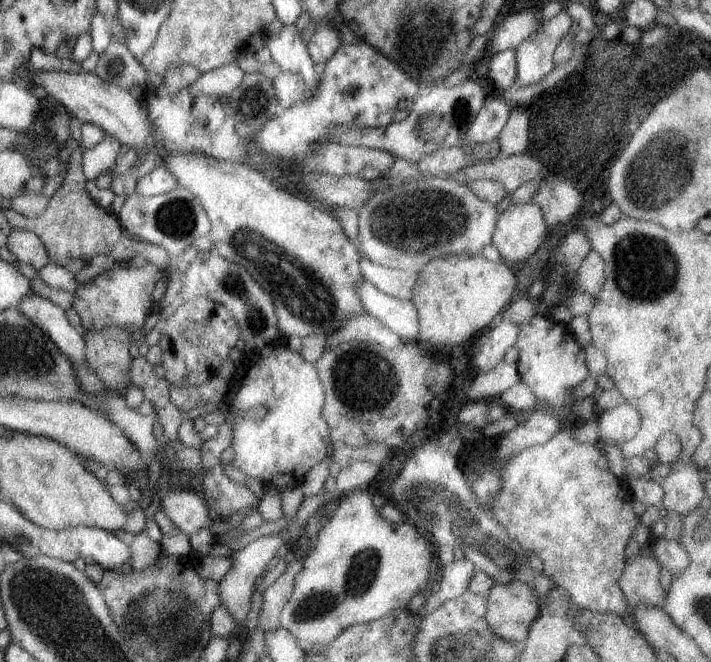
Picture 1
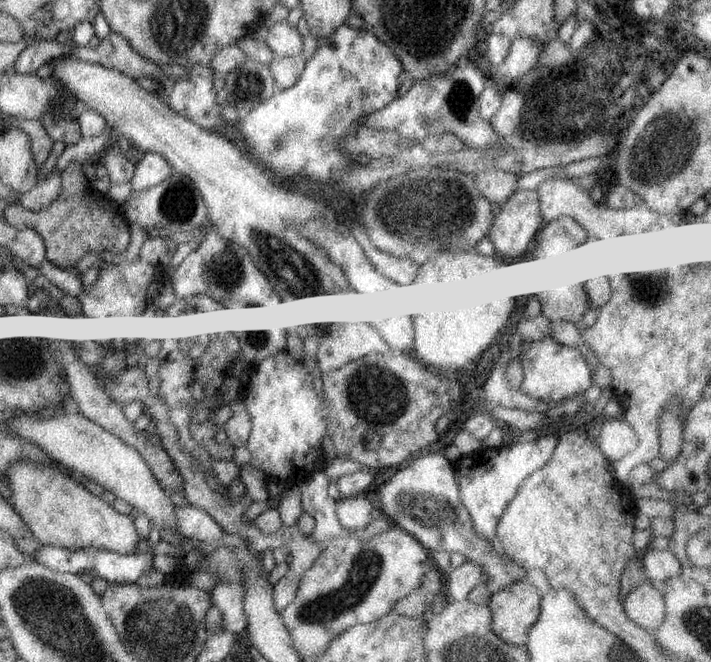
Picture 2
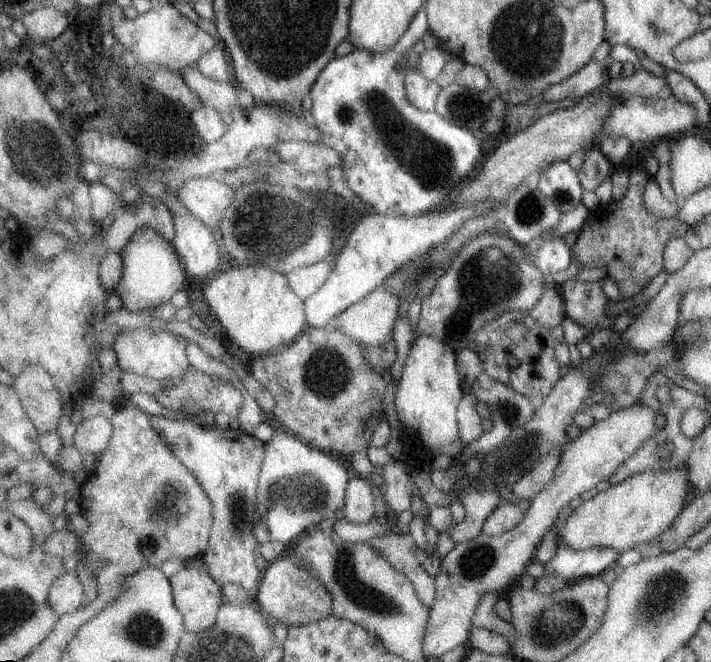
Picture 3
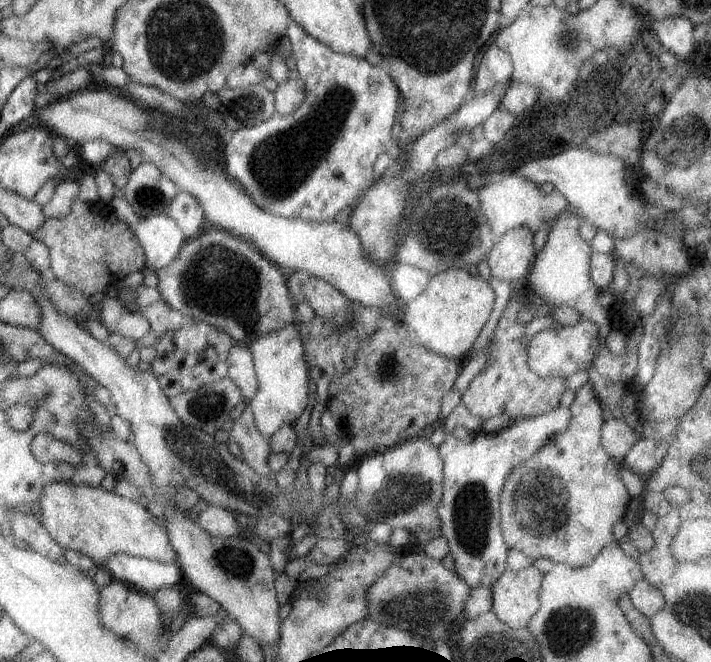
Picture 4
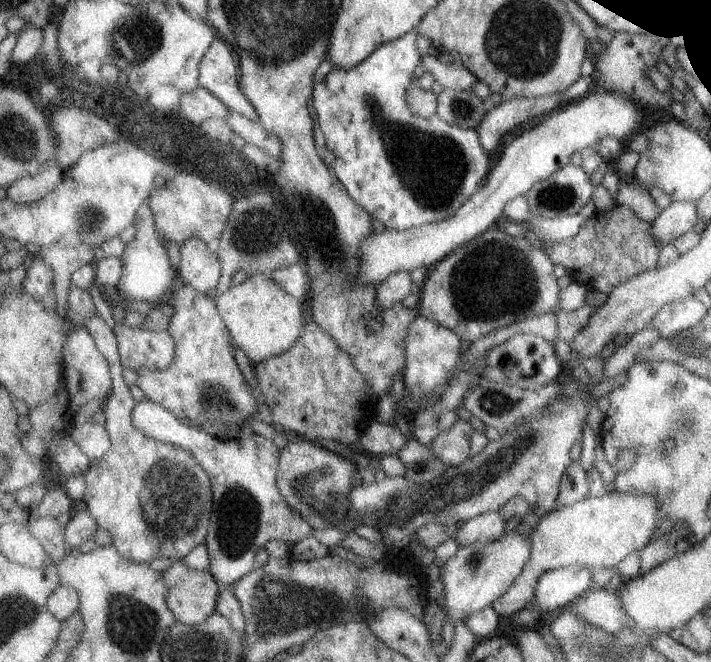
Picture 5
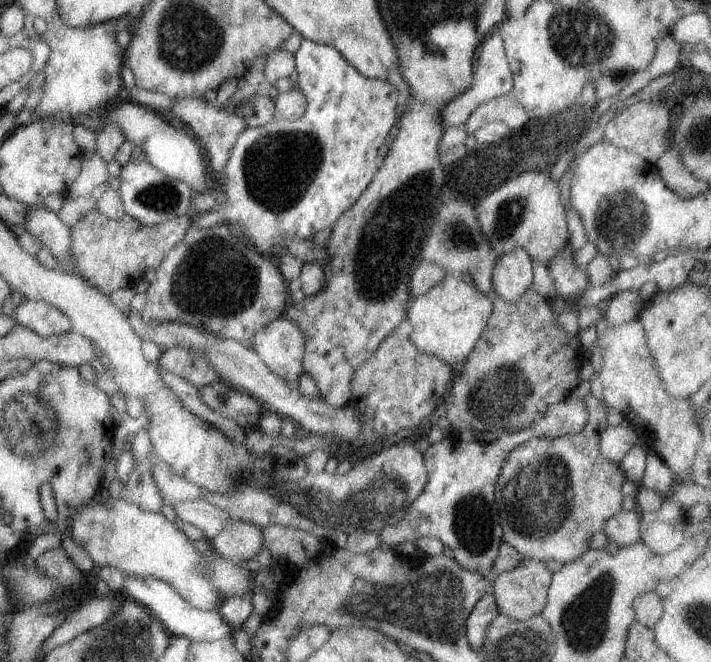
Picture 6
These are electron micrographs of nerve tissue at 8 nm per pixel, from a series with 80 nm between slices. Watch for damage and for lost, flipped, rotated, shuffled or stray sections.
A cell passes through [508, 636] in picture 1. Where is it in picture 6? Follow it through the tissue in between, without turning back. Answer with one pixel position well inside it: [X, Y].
[519, 594]

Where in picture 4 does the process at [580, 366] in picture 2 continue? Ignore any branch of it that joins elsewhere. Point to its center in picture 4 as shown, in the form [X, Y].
[557, 352]

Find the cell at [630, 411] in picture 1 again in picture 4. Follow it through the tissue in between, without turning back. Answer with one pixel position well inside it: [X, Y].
[617, 440]

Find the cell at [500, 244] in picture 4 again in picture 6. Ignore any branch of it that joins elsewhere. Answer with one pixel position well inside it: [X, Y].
[512, 274]

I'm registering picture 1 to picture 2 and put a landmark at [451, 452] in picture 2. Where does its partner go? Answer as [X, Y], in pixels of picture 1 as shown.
[449, 432]

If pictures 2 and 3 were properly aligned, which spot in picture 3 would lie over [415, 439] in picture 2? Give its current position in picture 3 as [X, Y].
[297, 419]

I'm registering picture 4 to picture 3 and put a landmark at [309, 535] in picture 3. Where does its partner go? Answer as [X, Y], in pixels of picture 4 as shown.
[401, 535]

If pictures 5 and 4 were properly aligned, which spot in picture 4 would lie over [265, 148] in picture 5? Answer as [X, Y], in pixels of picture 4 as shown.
[445, 148]

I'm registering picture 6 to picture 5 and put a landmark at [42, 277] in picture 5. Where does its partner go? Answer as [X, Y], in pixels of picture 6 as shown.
[668, 277]

